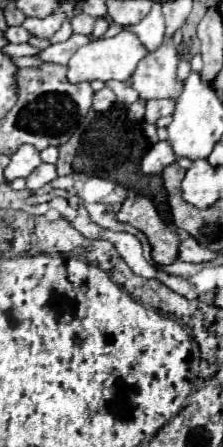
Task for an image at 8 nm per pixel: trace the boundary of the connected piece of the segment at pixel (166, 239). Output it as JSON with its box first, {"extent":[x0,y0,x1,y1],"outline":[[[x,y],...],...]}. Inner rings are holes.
{"extent":[117,194,181,266],"outline":[[[139,194],[129,196],[123,202],[121,210],[117,212],[117,220],[129,222],[131,226],[135,226],[147,234],[147,238],[153,246],[153,260],[157,264],[165,266],[165,264],[173,264],[177,260],[181,234],[161,220],[161,216],[157,214],[157,210],[149,198],[139,196]]]}

